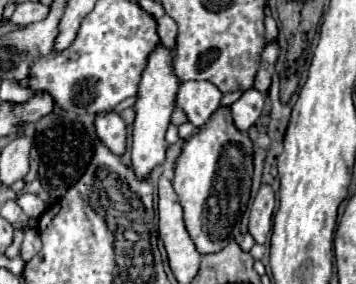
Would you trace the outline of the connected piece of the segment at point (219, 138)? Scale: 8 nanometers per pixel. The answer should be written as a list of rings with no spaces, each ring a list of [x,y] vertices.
[[[218,108],[202,130],[186,140],[172,186],[184,208],[186,230],[200,254],[220,252],[232,240],[232,230],[240,224],[250,200],[252,168],[252,140],[234,126],[230,108]]]

